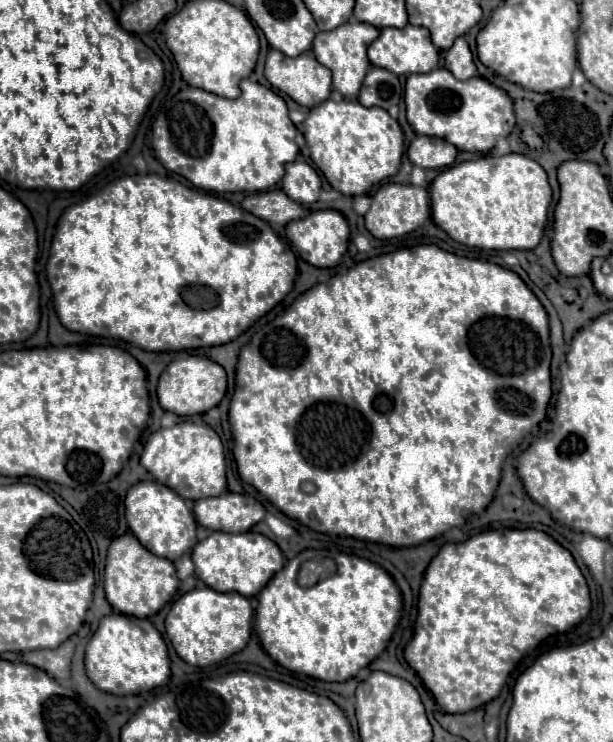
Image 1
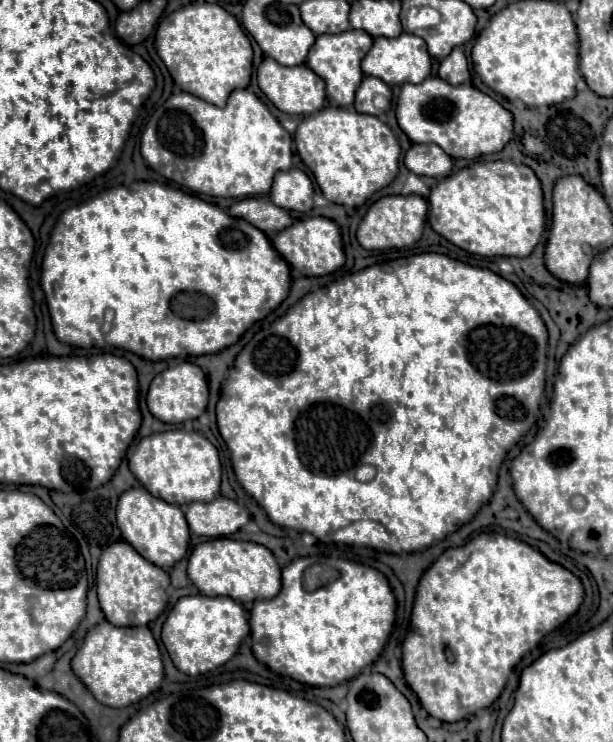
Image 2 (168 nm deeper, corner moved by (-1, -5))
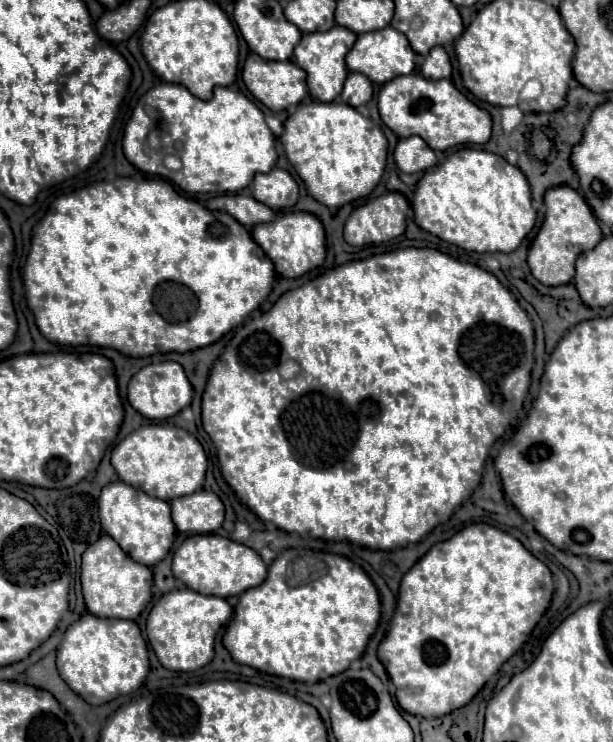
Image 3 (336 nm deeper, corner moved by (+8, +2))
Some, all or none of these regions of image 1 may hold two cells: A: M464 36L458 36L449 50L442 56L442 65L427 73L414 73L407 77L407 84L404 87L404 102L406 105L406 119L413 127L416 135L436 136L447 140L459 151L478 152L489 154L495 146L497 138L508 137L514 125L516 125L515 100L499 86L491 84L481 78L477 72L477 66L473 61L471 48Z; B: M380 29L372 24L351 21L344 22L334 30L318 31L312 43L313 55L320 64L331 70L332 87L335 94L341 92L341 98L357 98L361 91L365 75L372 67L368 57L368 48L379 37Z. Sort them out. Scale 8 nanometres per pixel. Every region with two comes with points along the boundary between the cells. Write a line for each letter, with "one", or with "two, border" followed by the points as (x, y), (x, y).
A: two, border (442, 65), (459, 79), (467, 79), (475, 74), (477, 75)
B: one

